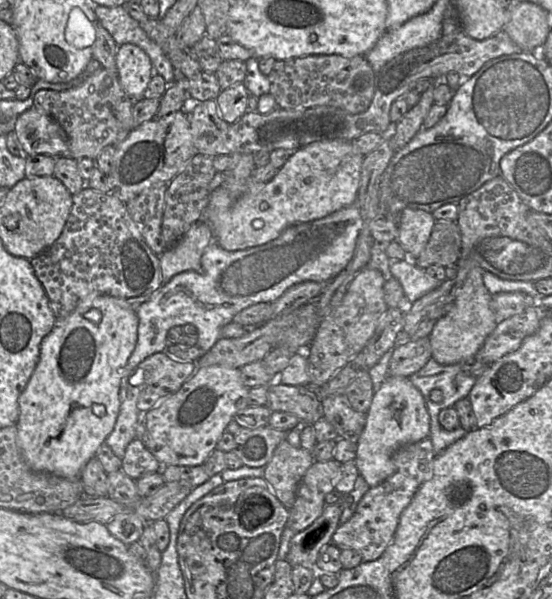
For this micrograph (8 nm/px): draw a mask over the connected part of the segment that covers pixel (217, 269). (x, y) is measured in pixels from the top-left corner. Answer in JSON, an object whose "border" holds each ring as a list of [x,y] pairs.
{"border":[[[353,203],[321,219],[294,224],[276,239],[243,250],[223,249],[213,234],[213,240],[200,258],[203,273],[195,270],[180,272],[136,306],[137,342],[123,370],[119,414],[104,443],[122,459],[128,444],[138,437],[141,423],[141,413],[137,408],[138,389],[129,384],[129,376],[146,357],[166,351],[169,345],[167,333],[173,326],[194,325],[197,329],[196,345],[206,353],[222,338],[223,326],[241,310],[259,302],[272,303],[297,283],[327,283],[335,277],[352,259],[363,224],[360,210]]]}

